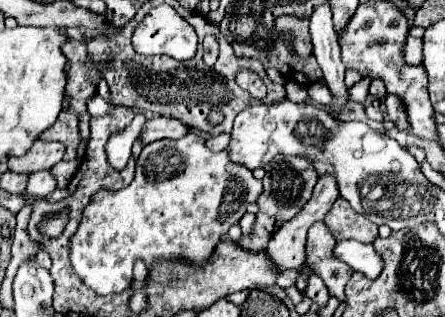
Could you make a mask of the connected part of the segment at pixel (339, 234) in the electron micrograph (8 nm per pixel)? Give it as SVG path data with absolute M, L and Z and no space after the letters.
M342 197L336 199L328 215L324 217L324 223L336 241L356 239L362 243L372 243L378 237L378 225L364 219L364 215L358 215Z

